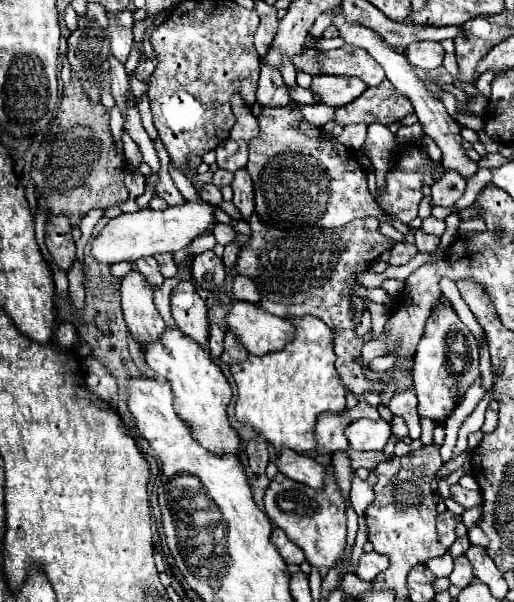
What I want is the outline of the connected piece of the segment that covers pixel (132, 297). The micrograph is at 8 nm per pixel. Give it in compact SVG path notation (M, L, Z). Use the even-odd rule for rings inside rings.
M131 270L121 282L119 292L123 316L129 332L139 344L155 342L159 334L165 330L165 322L153 302L157 290L159 288L149 284L149 280L137 270Z

